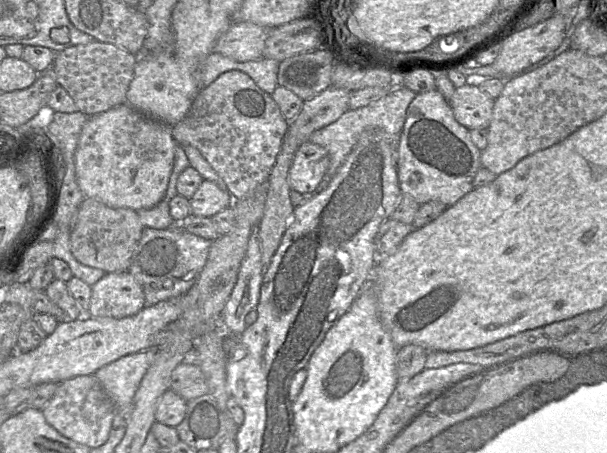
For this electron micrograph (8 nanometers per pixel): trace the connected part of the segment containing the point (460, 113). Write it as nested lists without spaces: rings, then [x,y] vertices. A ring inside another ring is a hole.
[[[465,84],[455,89],[449,101],[457,122],[468,130],[487,129],[493,116],[495,99],[478,84]]]

